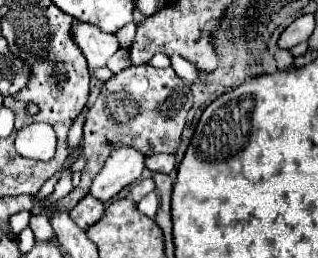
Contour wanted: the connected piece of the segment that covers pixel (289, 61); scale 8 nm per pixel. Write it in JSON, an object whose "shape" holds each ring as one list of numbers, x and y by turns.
{"shape":[[277,49,275,59,277,59,277,69,291,69,293,67,293,55,287,49]]}

